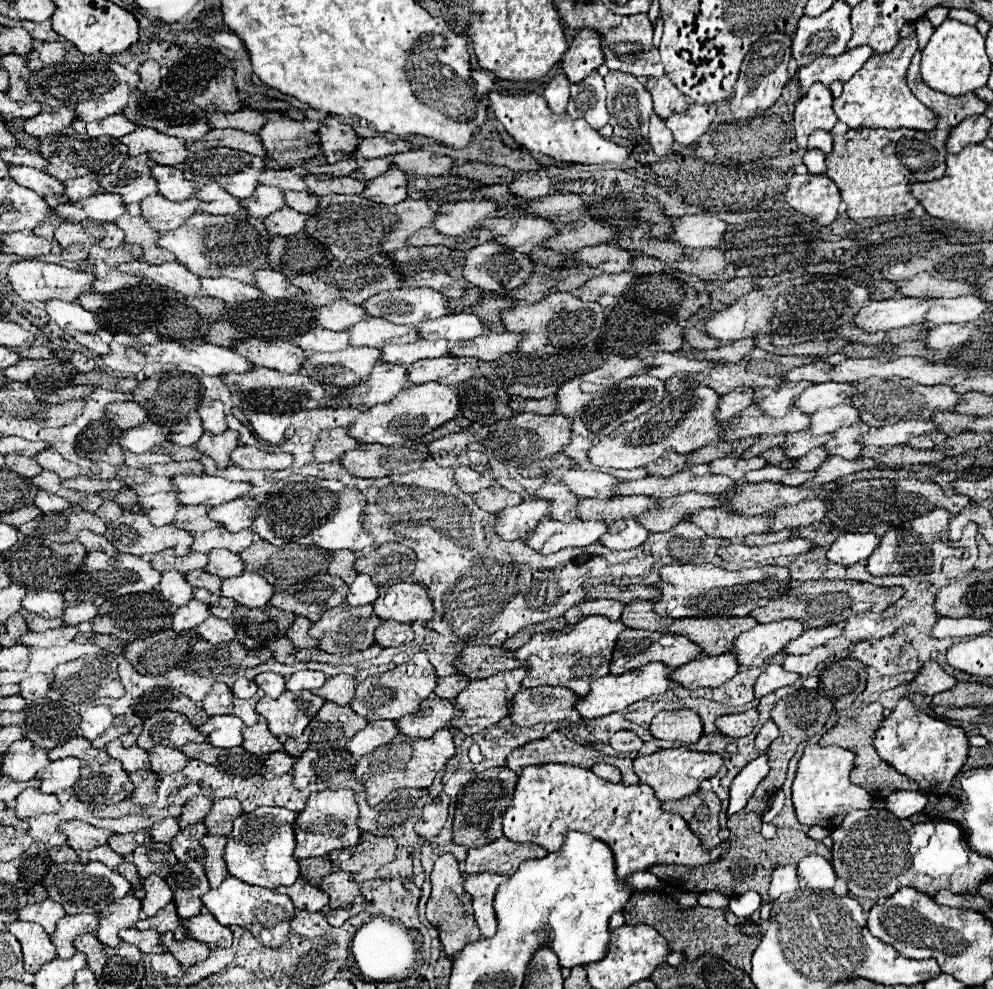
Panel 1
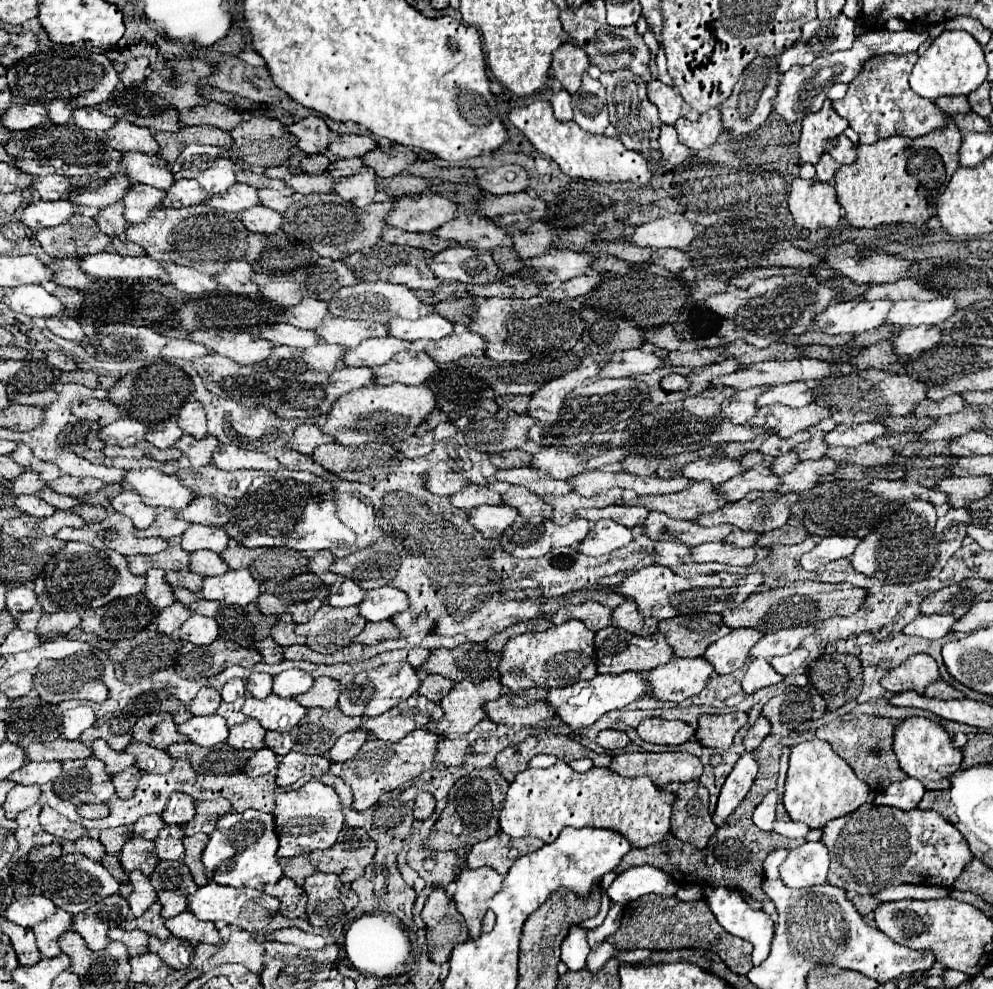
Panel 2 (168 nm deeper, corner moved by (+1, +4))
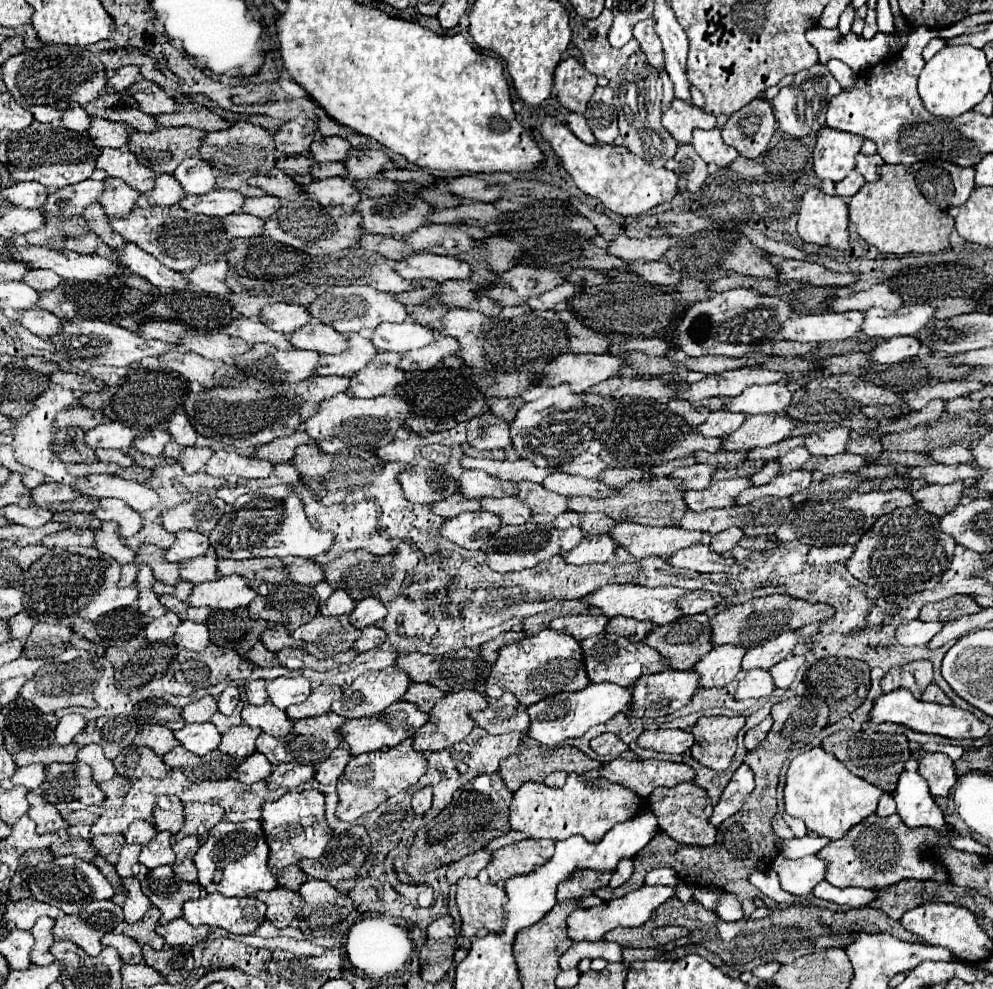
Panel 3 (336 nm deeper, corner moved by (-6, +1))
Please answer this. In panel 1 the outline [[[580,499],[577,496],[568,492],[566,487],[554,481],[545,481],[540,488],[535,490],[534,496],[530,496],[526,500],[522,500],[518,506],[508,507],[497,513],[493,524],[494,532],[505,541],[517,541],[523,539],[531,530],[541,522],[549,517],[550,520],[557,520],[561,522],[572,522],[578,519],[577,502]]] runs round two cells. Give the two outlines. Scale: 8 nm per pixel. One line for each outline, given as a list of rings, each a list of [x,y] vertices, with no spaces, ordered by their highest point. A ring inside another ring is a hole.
[[[545,481],[540,488],[535,490],[533,498],[547,501],[550,505],[547,514],[550,520],[572,522],[578,519],[576,506],[580,499],[569,493],[566,487],[562,487],[562,484]]]
[[[530,496],[518,506],[504,508],[497,513],[493,524],[494,532],[505,541],[523,539],[541,520],[548,518],[549,508],[546,500]]]

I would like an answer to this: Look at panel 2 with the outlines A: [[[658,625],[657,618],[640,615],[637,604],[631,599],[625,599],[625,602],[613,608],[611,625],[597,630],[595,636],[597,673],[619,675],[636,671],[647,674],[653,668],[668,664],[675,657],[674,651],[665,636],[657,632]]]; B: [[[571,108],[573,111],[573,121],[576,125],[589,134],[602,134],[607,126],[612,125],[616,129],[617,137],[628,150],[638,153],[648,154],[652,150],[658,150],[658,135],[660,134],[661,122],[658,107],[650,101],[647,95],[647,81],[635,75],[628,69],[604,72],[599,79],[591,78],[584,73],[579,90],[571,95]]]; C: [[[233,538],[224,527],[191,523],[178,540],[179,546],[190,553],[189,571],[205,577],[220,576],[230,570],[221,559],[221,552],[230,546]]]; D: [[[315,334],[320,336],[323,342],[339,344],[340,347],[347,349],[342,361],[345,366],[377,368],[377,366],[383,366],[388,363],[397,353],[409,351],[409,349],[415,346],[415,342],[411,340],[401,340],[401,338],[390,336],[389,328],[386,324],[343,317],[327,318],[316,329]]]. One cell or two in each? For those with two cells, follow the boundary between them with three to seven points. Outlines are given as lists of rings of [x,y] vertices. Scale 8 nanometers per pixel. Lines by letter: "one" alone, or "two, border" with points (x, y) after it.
A: two, border (611, 625), (622, 627), (637, 635), (647, 636), (656, 632)
B: two, border (599, 79), (606, 93), (609, 123)
C: two, border (191, 553), (196, 549), (205, 548), (212, 549), (219, 554)
D: two, border (388, 335), (368, 337), (354, 347), (347, 349)

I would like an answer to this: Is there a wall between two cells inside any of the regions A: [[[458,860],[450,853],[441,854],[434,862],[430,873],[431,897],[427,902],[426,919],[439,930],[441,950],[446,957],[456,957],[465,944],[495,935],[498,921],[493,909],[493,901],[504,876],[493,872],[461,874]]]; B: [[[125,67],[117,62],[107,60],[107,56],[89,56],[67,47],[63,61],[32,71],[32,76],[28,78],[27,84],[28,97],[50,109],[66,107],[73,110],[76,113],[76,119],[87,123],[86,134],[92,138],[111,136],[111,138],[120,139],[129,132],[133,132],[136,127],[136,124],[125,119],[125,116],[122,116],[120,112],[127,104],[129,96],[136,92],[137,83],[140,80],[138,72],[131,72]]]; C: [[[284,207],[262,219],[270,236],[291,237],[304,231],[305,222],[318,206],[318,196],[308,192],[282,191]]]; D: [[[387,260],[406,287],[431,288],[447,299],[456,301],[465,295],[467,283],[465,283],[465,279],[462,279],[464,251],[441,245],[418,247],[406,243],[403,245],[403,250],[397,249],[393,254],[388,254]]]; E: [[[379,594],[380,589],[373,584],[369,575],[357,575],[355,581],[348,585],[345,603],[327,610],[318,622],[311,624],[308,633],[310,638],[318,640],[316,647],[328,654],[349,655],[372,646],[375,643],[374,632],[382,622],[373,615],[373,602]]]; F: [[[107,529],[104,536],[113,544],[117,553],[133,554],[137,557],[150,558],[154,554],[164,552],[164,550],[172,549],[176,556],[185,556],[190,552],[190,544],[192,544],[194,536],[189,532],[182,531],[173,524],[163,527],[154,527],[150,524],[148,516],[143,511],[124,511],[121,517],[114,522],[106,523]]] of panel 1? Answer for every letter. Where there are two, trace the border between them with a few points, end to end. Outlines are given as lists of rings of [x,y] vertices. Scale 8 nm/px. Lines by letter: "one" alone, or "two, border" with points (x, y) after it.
A: two, border (464, 874), (463, 887), (471, 900), (473, 917), (482, 938)
B: two, border (119, 113), (113, 113), (87, 123)
C: two, border (284, 206), (287, 205), (294, 211), (309, 214)
D: one
E: two, border (345, 603), (350, 606), (372, 605)
F: one

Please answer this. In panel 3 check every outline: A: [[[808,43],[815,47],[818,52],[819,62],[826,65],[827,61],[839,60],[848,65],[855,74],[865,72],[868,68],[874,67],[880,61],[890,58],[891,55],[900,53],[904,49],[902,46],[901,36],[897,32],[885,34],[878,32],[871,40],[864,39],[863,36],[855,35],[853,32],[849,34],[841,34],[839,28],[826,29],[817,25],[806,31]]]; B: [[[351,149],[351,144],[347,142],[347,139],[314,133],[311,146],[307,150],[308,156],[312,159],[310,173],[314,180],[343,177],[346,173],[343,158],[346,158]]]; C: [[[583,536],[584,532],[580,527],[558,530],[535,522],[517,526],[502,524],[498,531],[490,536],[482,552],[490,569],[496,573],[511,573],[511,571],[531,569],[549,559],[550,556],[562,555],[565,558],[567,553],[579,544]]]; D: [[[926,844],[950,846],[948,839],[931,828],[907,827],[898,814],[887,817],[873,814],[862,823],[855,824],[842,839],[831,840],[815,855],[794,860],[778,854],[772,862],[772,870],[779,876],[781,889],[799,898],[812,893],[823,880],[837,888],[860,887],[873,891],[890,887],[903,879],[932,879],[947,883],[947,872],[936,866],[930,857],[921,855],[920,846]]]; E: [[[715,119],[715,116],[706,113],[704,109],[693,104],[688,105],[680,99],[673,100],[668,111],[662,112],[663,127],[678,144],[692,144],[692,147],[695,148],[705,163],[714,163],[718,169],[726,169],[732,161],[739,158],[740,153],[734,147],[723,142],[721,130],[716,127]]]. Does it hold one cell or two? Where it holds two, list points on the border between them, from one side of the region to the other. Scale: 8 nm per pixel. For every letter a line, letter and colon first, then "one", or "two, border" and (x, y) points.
A: one
B: two, border (312, 162), (336, 160), (342, 162)
C: one
D: two, border (816, 853), (826, 864), (825, 879)
E: two, border (715, 127), (707, 129), (696, 128), (692, 132), (692, 143)

